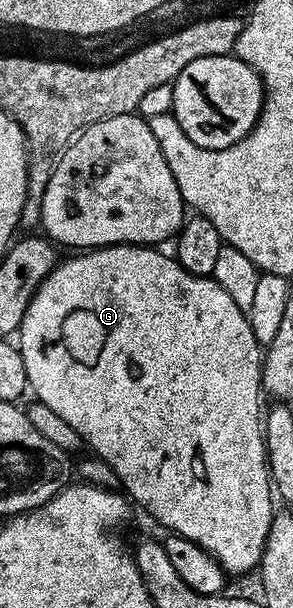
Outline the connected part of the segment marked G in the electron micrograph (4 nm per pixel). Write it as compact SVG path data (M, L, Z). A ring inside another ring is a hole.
M112 244L109 248L94 248L91 250L81 251L79 254L72 254L69 260L61 259L53 268L52 273L45 278L38 286L38 290L32 295L32 301L28 303L26 314L22 318L18 329L18 347L22 354L22 362L26 362L26 374L28 375L28 386L31 395L37 400L41 400L46 406L50 406L50 410L54 410L54 414L58 414L58 418L70 422L70 426L74 426L74 430L78 430L81 441L85 445L88 444L95 455L100 456L110 466L110 470L114 470L114 474L118 474L123 491L127 493L133 501L137 500L158 523L161 524L169 533L189 539L190 542L196 543L198 547L209 553L221 565L225 573L232 572L248 572L257 567L264 553L266 546L266 538L270 534L270 522L274 515L274 507L272 508L272 500L274 501L274 489L272 481L268 475L268 453L264 451L264 426L262 423L262 408L260 412L260 396L262 397L262 346L256 340L256 335L252 329L251 319L242 311L238 310L234 298L230 298L230 294L226 294L226 290L222 290L222 286L218 286L215 280L207 276L196 276L194 273L186 271L171 255L168 256L156 246L145 246L142 244Z

